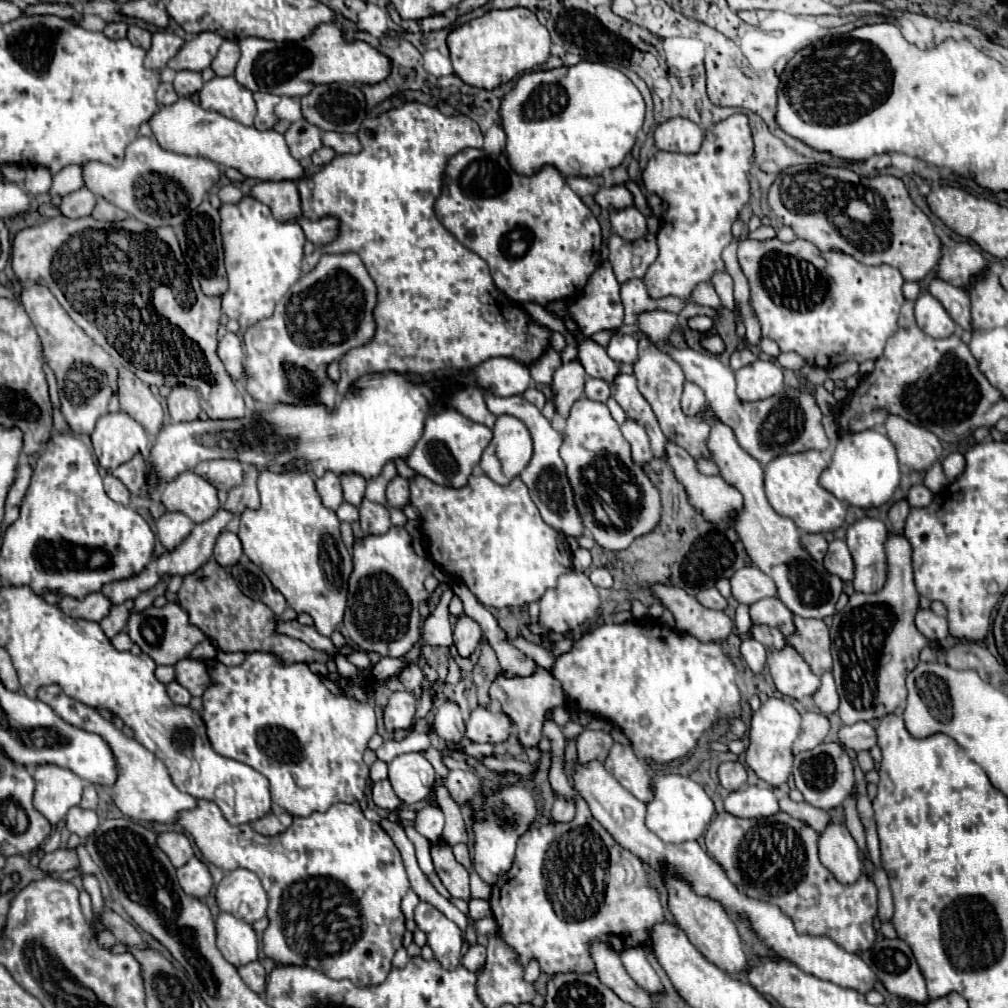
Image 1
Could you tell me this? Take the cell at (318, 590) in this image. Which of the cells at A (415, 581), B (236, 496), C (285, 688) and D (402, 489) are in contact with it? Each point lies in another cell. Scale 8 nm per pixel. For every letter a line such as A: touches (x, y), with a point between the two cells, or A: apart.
A: touches (346, 589)
B: touches (258, 495)
C: apart
D: apart

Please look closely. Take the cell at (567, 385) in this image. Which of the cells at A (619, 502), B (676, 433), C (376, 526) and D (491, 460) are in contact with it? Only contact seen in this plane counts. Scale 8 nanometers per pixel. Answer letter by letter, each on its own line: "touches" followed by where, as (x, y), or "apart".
A: touches (572, 407)
B: apart
C: apart
D: apart

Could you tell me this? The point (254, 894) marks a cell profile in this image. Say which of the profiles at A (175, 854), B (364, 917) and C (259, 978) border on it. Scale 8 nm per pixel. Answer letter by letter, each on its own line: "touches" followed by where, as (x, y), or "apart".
A: apart
B: touches (260, 881)
C: apart

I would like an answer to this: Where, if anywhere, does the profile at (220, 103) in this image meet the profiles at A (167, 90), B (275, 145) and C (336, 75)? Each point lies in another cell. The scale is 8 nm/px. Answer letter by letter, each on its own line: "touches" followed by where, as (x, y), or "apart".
A: apart
B: touches (224, 115)
C: touches (242, 84)

